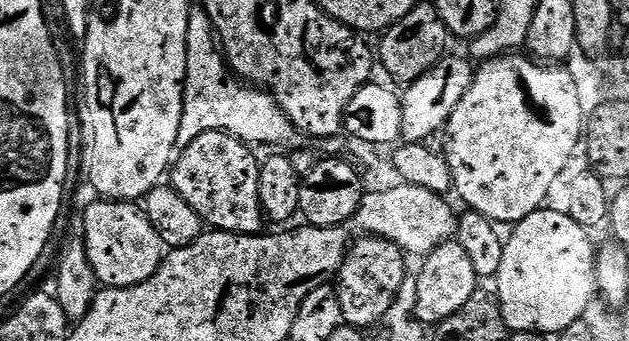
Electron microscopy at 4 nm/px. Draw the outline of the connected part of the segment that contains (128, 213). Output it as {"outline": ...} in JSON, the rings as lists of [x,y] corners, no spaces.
{"outline":[[[129,201],[96,202],[85,211],[83,242],[89,263],[97,274],[98,284],[105,289],[110,287],[134,287],[150,279],[161,267],[161,260],[165,258],[167,248],[165,242],[159,237],[159,233],[151,225],[151,221],[145,215],[144,210]]]}

